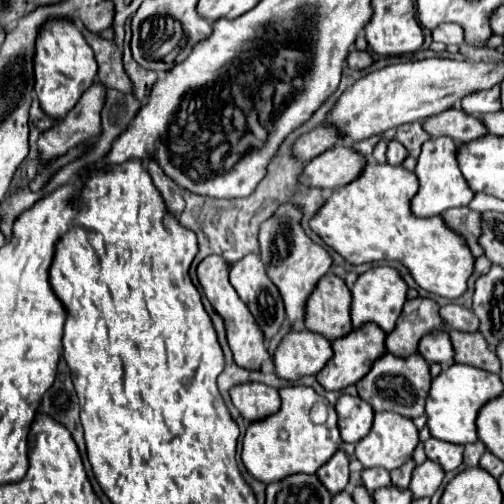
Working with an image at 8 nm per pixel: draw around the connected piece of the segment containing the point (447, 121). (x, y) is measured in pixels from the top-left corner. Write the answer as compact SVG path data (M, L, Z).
M448 108L436 116L430 116L422 122L424 132L430 136L448 136L456 144L470 142L486 134L486 128L480 124L478 118L466 114L462 108Z

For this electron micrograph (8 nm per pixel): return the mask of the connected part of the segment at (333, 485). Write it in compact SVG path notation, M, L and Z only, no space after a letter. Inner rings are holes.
M336 452L328 464L324 464L324 468L320 468L320 472L316 472L316 476L320 478L320 482L326 486L326 490L334 496L338 492L342 492L344 488L348 488L348 456L344 452Z

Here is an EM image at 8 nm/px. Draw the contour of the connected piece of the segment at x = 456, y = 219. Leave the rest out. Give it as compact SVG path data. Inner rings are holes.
M466 206L450 208L448 212L442 214L442 220L450 230L454 230L456 234L460 234L466 240L474 258L482 256L482 248L478 246L478 236L480 236L480 214L478 212L466 208Z

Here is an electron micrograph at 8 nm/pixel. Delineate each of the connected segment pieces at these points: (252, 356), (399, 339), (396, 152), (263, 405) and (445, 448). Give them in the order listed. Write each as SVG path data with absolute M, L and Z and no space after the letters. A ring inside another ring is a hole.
M212 254L212 256L206 256L200 264L198 264L198 280L204 288L204 294L206 298L210 300L210 304L214 306L214 310L224 318L224 324L226 324L226 336L228 336L228 346L234 354L234 362L240 366L240 368L246 368L246 370L260 370L264 360L270 358L268 356L268 350L264 346L264 336L256 324L256 320L250 316L246 304L238 298L234 286L230 284L230 264L224 262L220 256Z
M432 298L406 300L400 320L392 334L386 336L386 350L398 358L406 358L418 352L418 344L426 334L450 330L442 316L440 306Z
M392 140L390 144L388 144L388 164L392 164L392 166L398 166L398 164L402 164L404 162L404 158L408 156L408 150L398 142L398 140Z
M258 382L236 386L234 390L230 390L230 398L246 422L268 418L280 408L278 390Z
M430 438L424 442L424 450L426 450L426 456L432 462L440 464L444 470L456 470L462 464L464 446L460 444L450 444L450 442Z

